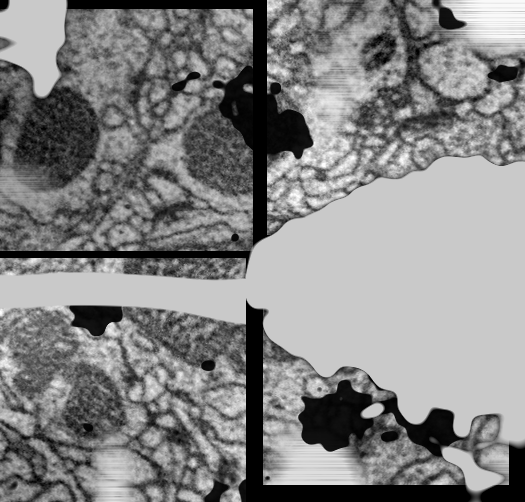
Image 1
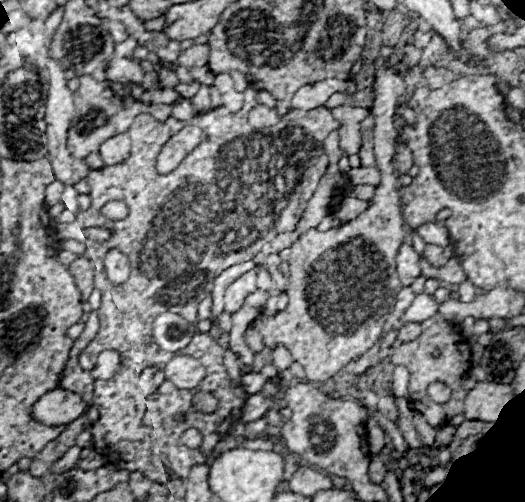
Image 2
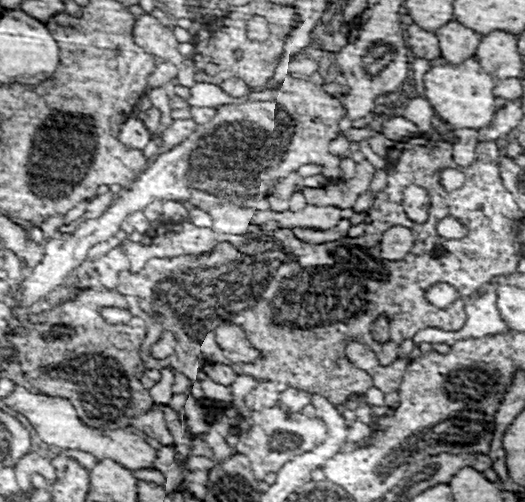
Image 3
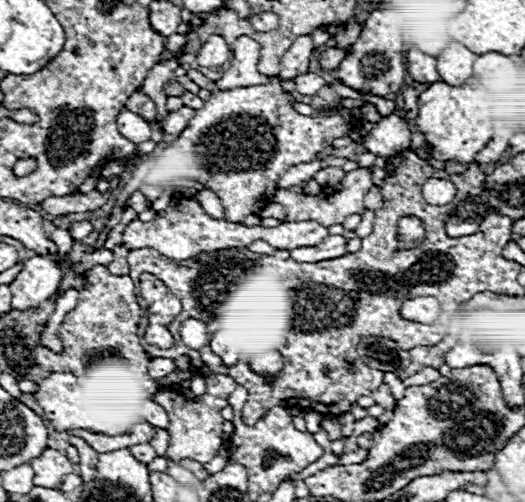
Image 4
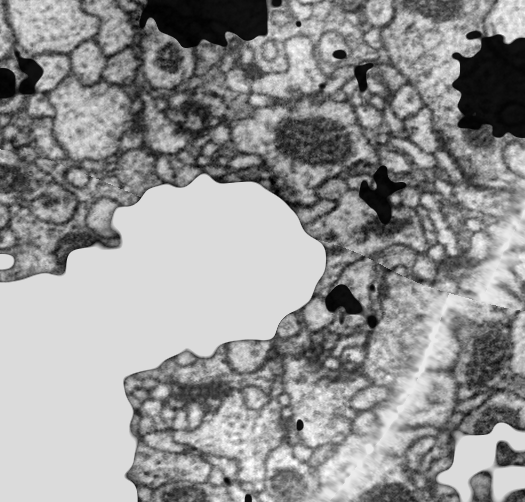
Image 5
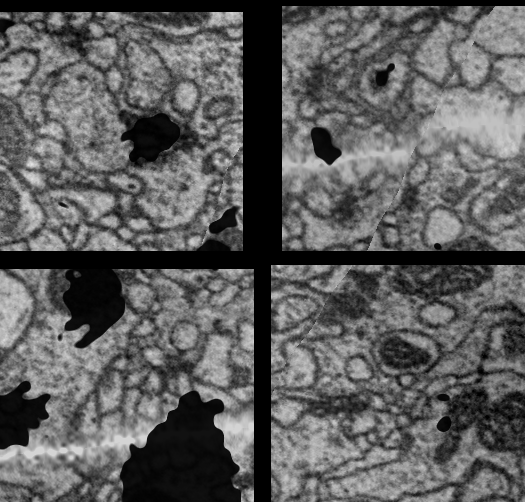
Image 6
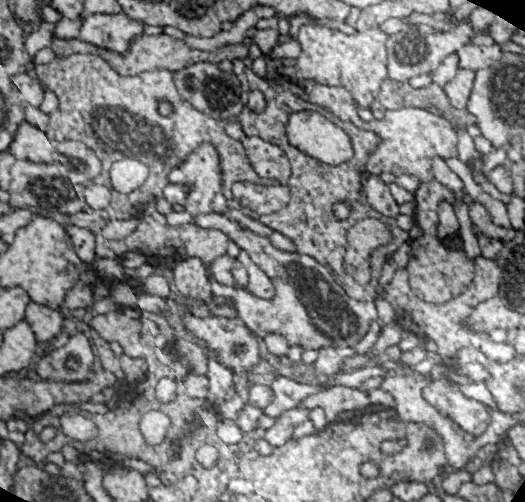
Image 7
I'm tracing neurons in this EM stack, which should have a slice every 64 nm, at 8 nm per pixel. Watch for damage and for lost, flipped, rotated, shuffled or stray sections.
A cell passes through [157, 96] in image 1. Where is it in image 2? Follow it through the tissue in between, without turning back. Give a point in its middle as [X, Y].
[434, 255]

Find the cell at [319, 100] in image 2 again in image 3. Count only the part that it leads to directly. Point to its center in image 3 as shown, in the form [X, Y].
[113, 315]

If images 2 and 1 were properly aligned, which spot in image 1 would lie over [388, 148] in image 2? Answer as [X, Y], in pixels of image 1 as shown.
[102, 202]

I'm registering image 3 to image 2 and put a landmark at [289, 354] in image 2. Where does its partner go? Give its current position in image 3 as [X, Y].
[337, 137]

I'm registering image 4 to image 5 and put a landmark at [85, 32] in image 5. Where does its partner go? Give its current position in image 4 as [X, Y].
[460, 37]

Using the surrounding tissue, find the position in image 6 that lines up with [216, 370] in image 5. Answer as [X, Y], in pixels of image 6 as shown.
[324, 385]

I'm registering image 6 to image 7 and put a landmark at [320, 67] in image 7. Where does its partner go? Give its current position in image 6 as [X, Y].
[324, 431]

